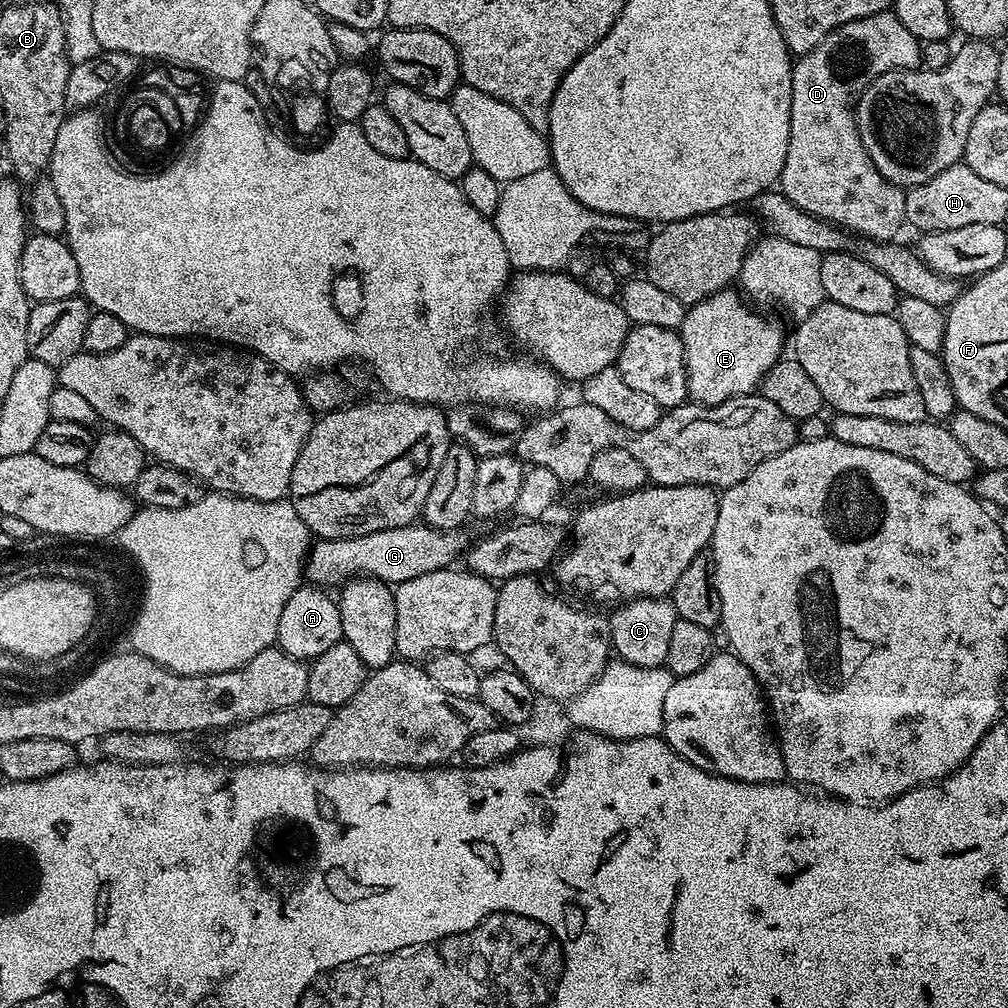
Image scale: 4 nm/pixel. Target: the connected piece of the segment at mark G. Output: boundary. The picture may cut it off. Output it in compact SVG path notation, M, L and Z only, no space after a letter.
M413 522L394 530L350 536L346 540L317 539L308 550L306 576L316 586L343 586L361 576L371 576L389 586L410 582L410 578L418 578L418 574L453 567L456 559L459 556L461 559L462 553L469 547L470 539L466 533L464 530L443 532L426 523Z

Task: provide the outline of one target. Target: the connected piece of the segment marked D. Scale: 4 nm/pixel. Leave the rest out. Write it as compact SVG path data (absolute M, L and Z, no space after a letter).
M889 10L887 12L879 12L878 14L870 14L866 18L858 18L854 22L846 22L842 26L830 30L830 34L826 34L826 38L822 38L822 42L818 42L818 46L814 46L814 50L810 50L805 56L799 57L793 63L792 101L790 102L790 146L786 150L786 166L782 166L778 188L779 191L784 193L786 198L790 198L790 202L794 202L794 206L806 210L810 214L817 216L820 220L828 220L832 224L839 224L841 228L847 230L849 233L855 234L857 232L857 237L860 238L892 242L899 237L896 235L903 228L906 228L905 189L899 188L896 184L891 184L886 178L882 178L882 174L874 166L874 162L870 162L870 154L866 154L866 150L862 146L860 135L858 134L855 114L856 101L860 99L860 95L864 93L869 82L876 80L882 74L894 72L897 68L921 67L920 46L921 41L916 40L914 34L910 34L910 30L906 30L906 26L902 26L902 22L898 22L895 11Z

